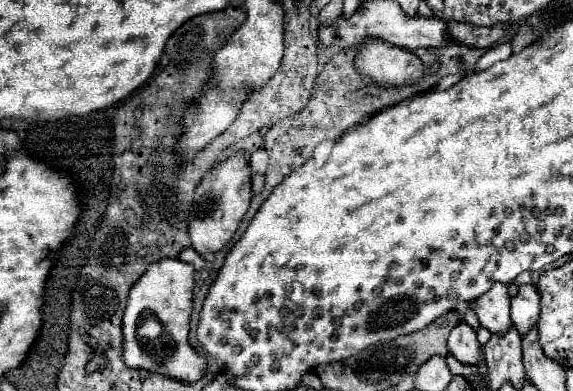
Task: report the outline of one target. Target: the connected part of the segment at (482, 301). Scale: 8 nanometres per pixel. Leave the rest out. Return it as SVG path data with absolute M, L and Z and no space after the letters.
M495 283L485 295L475 301L475 311L481 327L489 329L491 333L505 333L511 325L509 305L511 297L507 293L507 285Z

